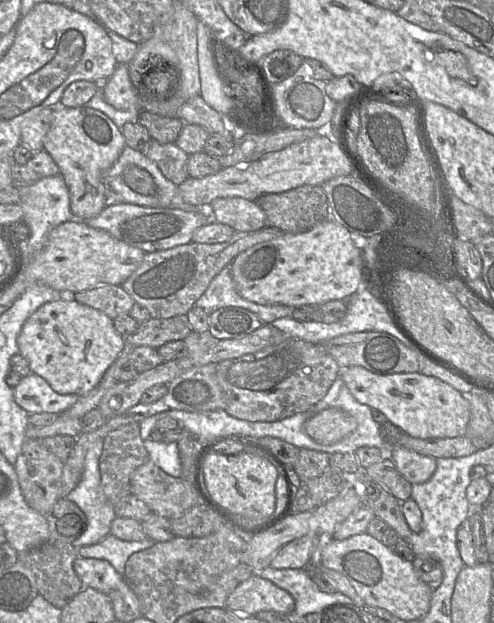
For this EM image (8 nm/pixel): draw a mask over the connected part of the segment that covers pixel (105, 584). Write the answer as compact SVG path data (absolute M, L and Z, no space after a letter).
M77 557L74 570L84 587L91 587L107 595L127 584L124 576L104 559Z

